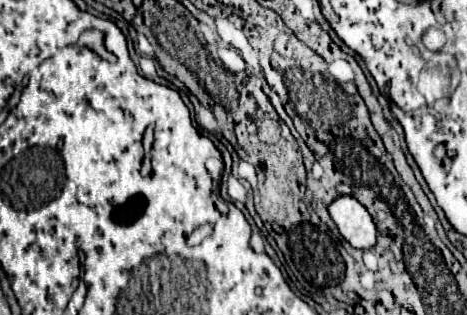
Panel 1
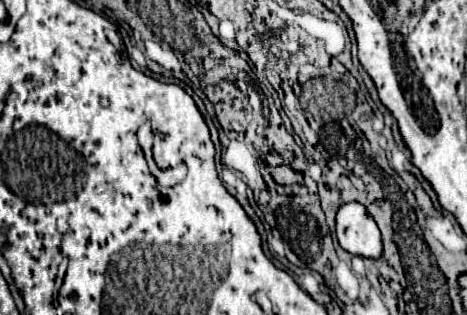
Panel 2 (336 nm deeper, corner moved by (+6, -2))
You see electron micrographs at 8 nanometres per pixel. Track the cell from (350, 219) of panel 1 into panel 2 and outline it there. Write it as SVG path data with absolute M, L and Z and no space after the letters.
M345 203L337 211L337 239L351 255L377 259L383 251L381 233L361 203Z

